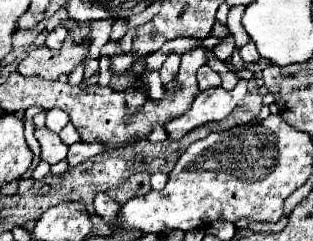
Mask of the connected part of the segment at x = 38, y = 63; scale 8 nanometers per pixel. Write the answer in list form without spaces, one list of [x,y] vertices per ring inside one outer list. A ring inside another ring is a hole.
[[[69,38],[63,42],[59,54],[53,54],[47,46],[33,48],[29,56],[19,64],[19,74],[39,76],[47,80],[57,80],[61,74],[69,74],[79,62],[85,62],[89,56],[89,46],[73,44]]]

